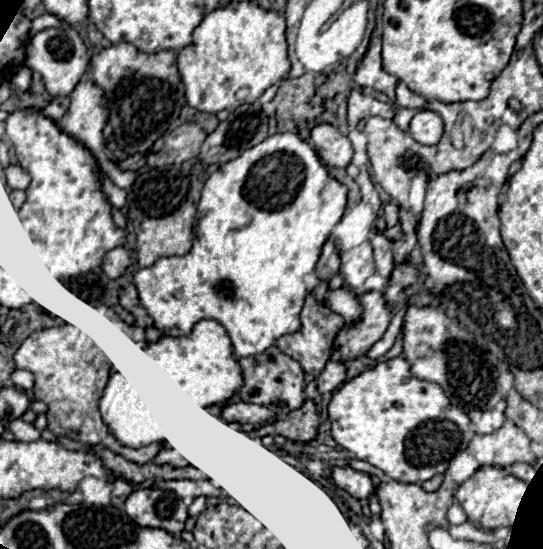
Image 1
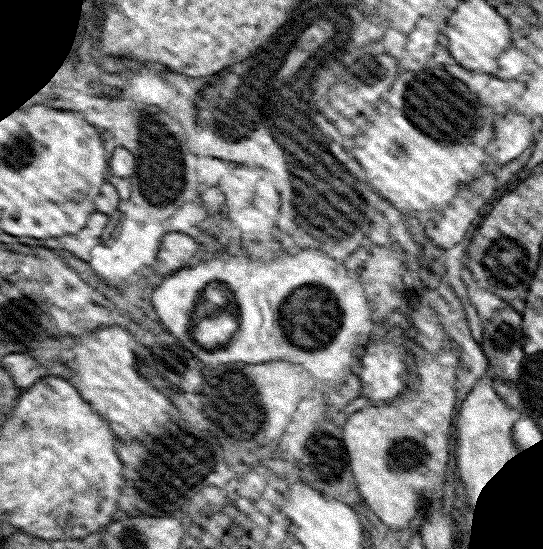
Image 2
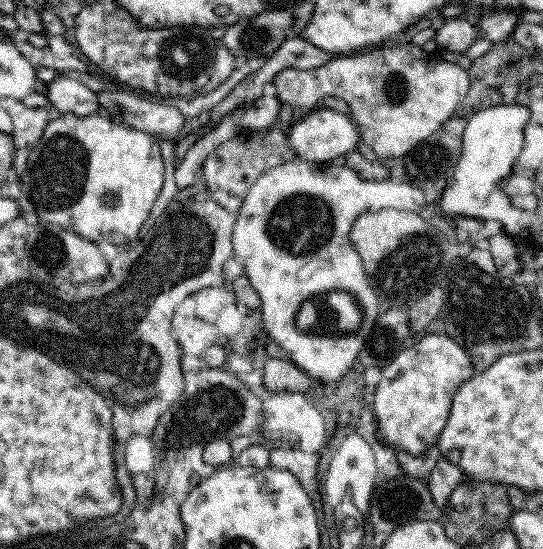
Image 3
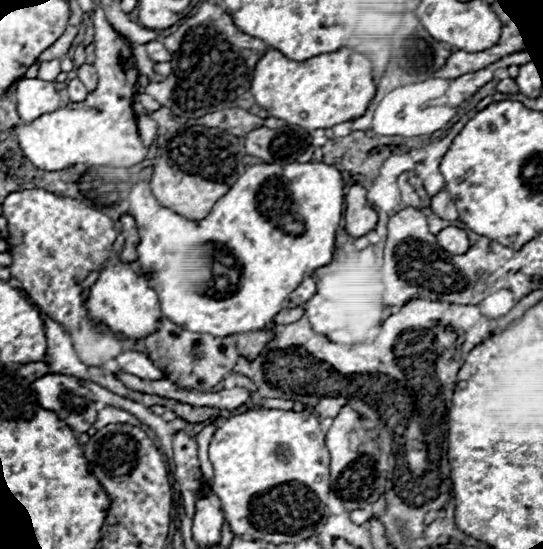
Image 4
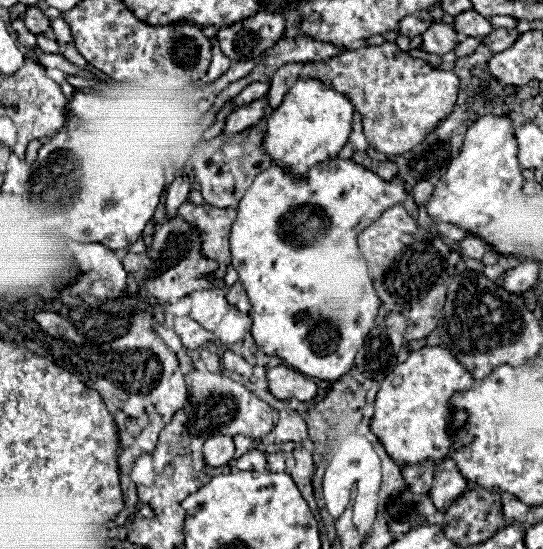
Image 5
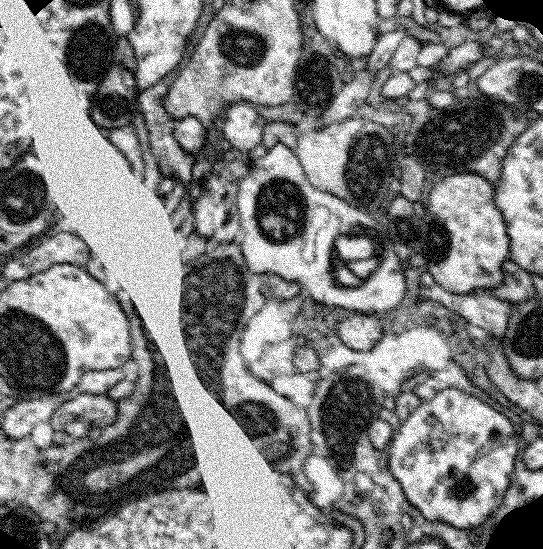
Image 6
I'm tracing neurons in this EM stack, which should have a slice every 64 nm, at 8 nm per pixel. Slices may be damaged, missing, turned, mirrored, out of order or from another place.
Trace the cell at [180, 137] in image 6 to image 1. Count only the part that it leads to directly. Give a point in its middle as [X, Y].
[241, 412]

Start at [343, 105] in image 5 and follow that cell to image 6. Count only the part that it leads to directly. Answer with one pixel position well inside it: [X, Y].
[243, 126]

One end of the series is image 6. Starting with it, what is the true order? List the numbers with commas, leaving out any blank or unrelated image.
6, 2, 3, 4, 5, 1

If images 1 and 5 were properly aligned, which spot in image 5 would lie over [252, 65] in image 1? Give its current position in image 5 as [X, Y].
[403, 414]

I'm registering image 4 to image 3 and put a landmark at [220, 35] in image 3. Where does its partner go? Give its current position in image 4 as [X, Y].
[83, 431]

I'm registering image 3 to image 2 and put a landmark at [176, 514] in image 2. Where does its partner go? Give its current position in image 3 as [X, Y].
[529, 286]

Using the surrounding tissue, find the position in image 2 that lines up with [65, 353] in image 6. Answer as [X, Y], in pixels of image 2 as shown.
[411, 127]

